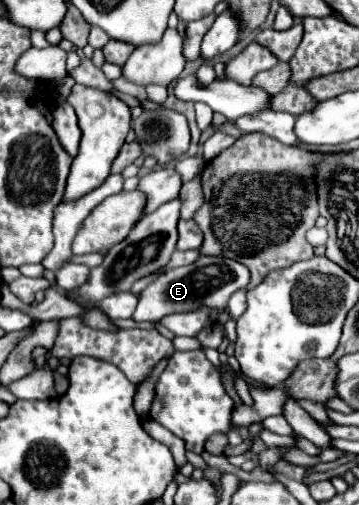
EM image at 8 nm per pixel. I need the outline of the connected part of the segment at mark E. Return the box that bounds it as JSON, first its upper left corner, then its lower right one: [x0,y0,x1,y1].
[133,256,249,324]

